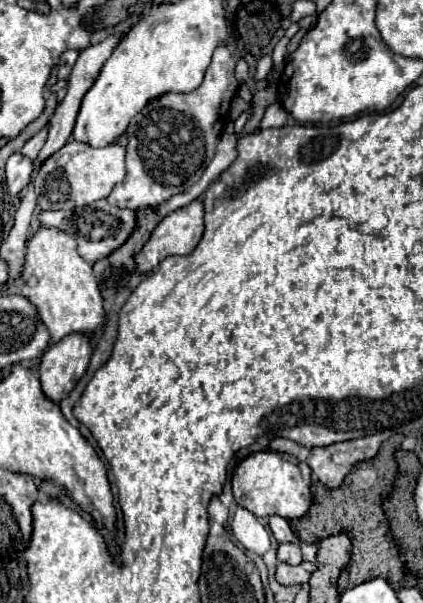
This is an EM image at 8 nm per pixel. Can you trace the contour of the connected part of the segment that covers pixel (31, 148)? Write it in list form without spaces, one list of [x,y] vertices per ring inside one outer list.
[[[45,126],[41,132],[37,132],[37,134],[35,134],[31,140],[27,140],[25,146],[21,148],[21,154],[25,154],[31,162],[37,160],[39,150],[43,148],[43,144],[45,144],[45,140],[47,140],[47,130],[49,130],[49,126]]]

